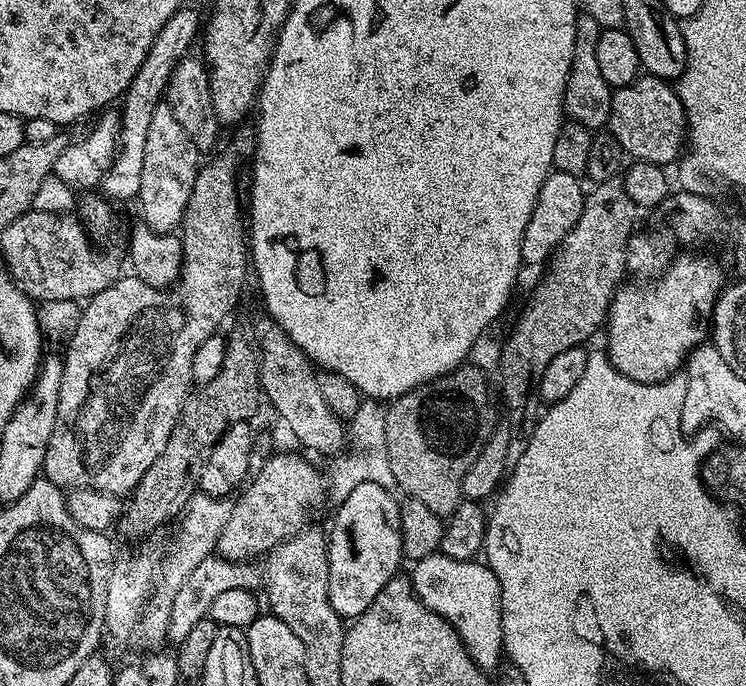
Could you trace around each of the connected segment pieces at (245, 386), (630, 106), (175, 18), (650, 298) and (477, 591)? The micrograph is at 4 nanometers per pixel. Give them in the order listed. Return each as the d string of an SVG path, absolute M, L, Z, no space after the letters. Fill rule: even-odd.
M247 331L236 332L232 337L227 337L222 370L218 370L218 375L211 382L189 392L174 430L170 430L170 442L166 442L166 450L158 454L154 466L142 474L132 489L132 501L126 504L126 524L128 520L129 526L136 532L152 532L163 524L171 525L198 491L202 466L206 466L206 458L212 447L230 426L251 421L259 404L262 404L262 393L256 346Z
M644 74L633 84L613 91L606 128L633 161L669 166L672 163L675 165L685 151L688 115L684 112L675 87L669 81Z
M191 6L178 9L162 26L162 30L152 39L146 58L134 74L130 86L124 92L122 103L118 108L120 118L120 143L112 165L108 167L102 181L102 192L109 201L128 200L139 193L142 186L142 158L146 155L146 130L150 130L150 121L154 118L154 110L162 103L162 97L168 91L168 80L176 65L189 55L188 47L202 30L202 16Z
M680 254L659 279L632 283L617 288L612 304L608 307L608 360L634 382L661 384L663 380L677 375L685 367L689 354L709 339L712 312L726 287L724 272L708 256Z
M440 551L415 561L411 568L412 589L416 592L418 599L455 630L458 638L464 643L464 649L468 651L470 658L479 668L499 669L504 656L504 631L502 630L502 598L498 578L494 578L494 570L490 570L487 563L479 559L452 561L449 556L443 556Z

